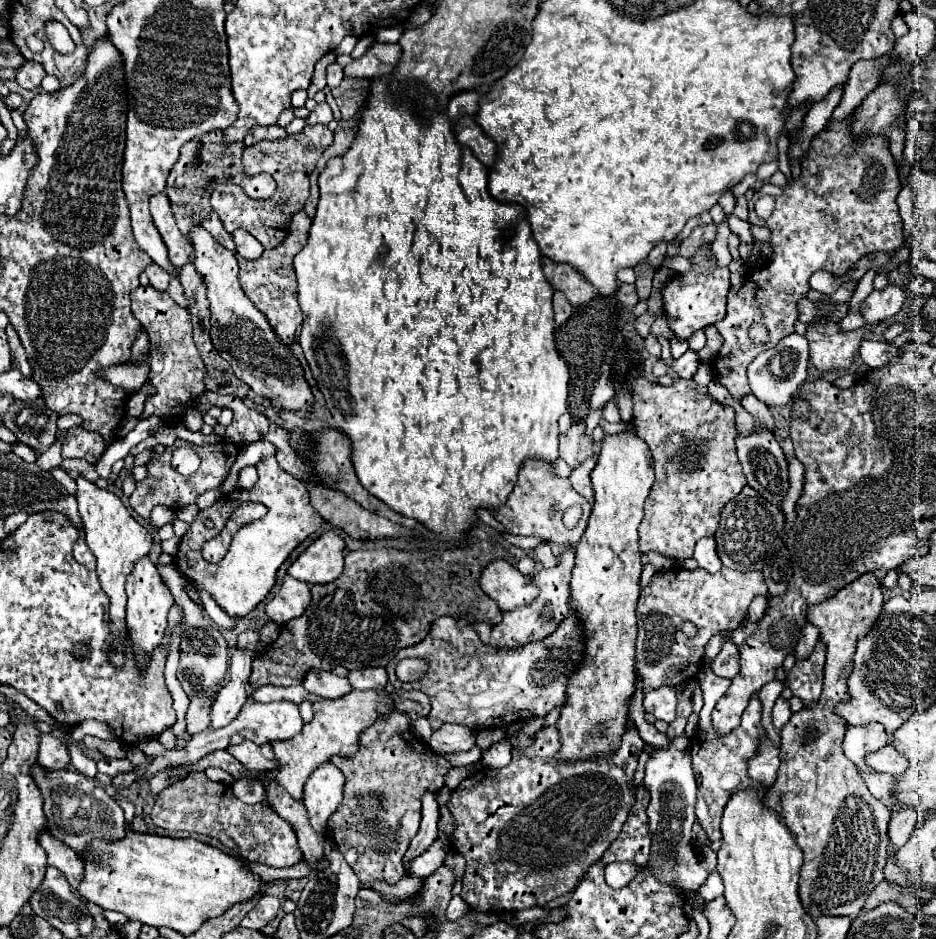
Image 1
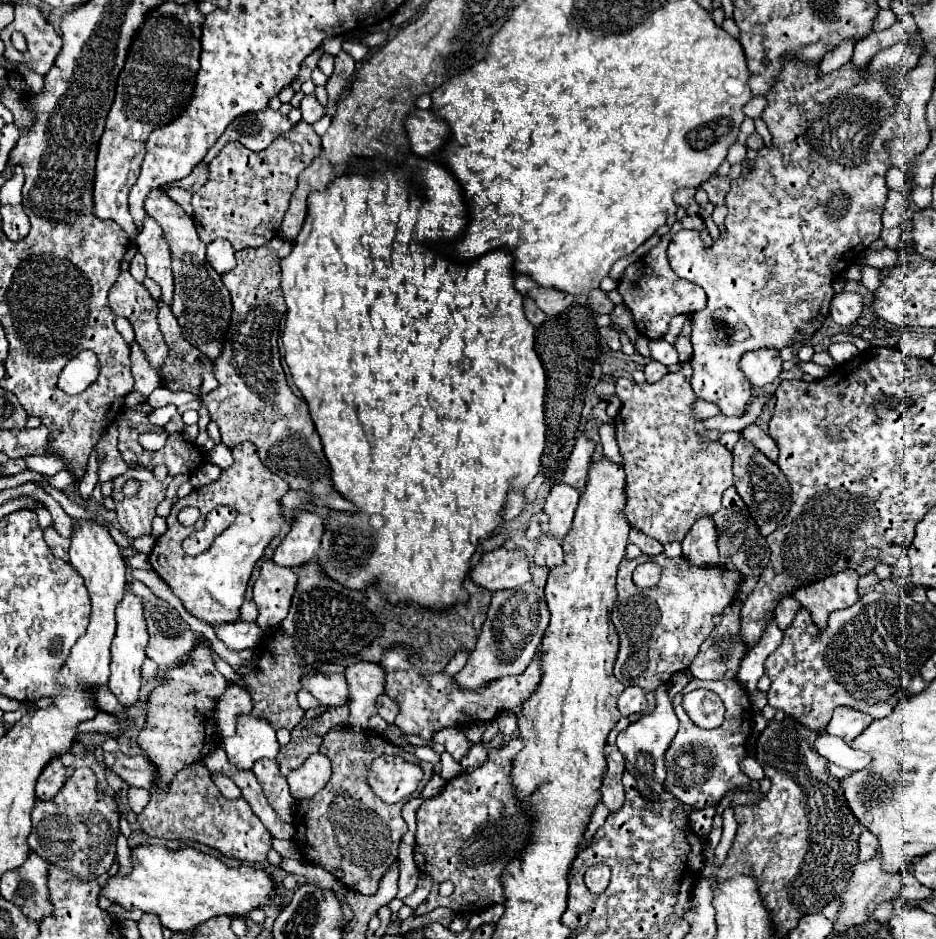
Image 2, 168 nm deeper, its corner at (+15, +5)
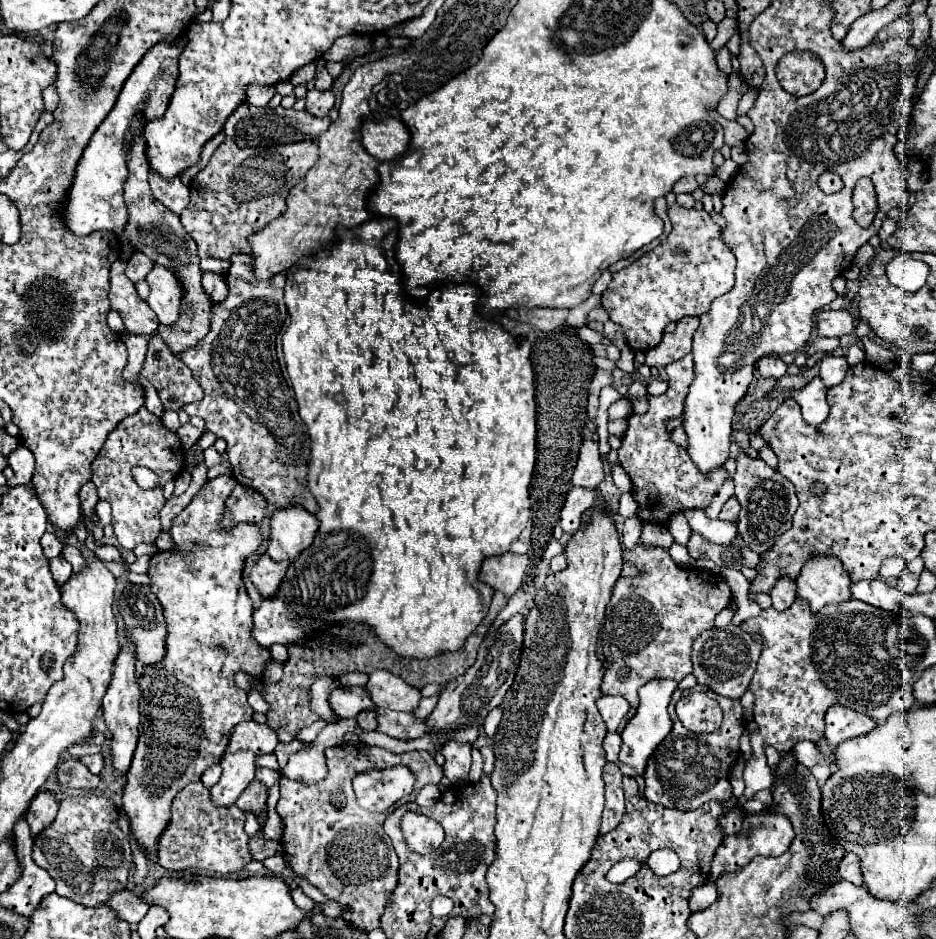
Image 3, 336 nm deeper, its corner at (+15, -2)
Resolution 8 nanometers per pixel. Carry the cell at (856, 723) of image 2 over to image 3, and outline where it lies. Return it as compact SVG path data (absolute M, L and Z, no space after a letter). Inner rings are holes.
M846 706L828 708L828 714L826 714L826 740L834 748L844 740L868 734L874 728L876 728L876 724L860 712L848 710Z

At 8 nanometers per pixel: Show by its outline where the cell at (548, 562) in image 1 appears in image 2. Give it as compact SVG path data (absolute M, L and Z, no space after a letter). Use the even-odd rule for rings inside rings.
M544 537L538 545L536 545L536 553L534 553L534 563L540 567L556 567L564 561L564 553L562 547L558 543L558 539L554 537Z

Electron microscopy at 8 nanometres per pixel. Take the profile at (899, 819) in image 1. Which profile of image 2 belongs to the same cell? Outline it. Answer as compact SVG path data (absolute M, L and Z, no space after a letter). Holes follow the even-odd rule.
M862 831L860 839L858 839L858 861L864 863L868 859L872 859L878 851L878 845L876 845L876 837L870 833L870 831Z

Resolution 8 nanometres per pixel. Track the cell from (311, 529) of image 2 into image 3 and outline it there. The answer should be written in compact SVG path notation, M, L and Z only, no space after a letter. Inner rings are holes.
M292 506L274 512L270 526L272 532L268 556L274 562L292 562L314 542L318 532L318 518L300 506Z

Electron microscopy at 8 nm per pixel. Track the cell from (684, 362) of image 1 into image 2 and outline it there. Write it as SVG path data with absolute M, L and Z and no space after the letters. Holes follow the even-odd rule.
M650 361L644 367L644 375L646 375L646 383L656 383L666 375L666 367L662 363L658 363L658 361Z

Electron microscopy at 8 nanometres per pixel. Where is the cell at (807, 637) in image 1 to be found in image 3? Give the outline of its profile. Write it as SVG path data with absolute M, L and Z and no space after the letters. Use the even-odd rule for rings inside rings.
M782 578L772 588L770 598L772 598L772 606L776 610L788 610L794 604L794 600L796 600L796 584L794 582L788 582L786 578Z

